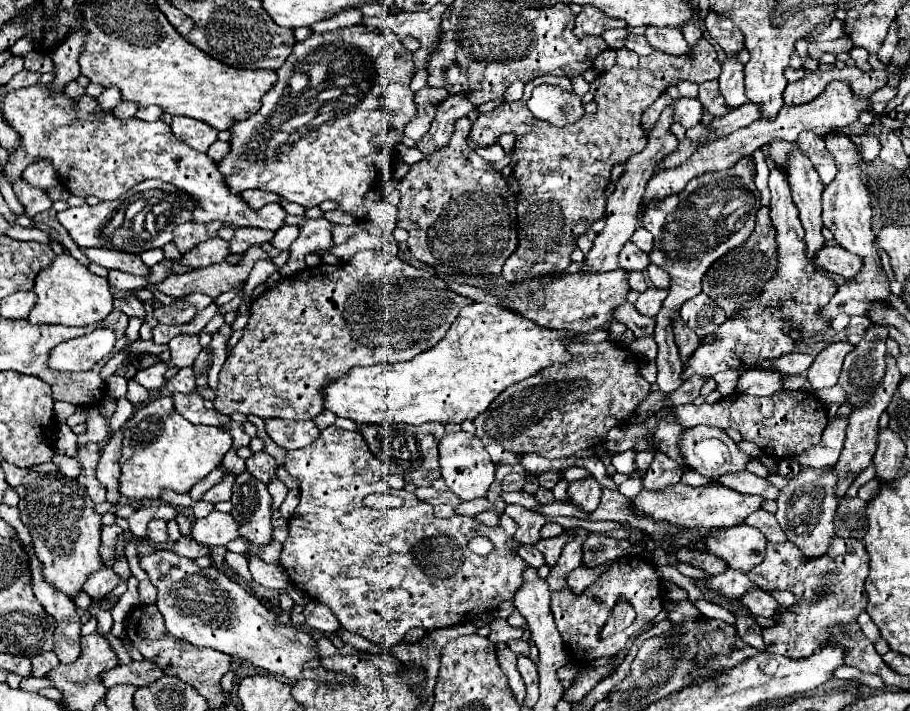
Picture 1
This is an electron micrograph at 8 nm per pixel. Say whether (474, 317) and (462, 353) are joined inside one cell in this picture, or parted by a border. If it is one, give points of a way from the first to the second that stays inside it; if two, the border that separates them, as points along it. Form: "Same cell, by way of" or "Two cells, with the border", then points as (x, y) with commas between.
Same cell, by way of (476, 328), (466, 346)

